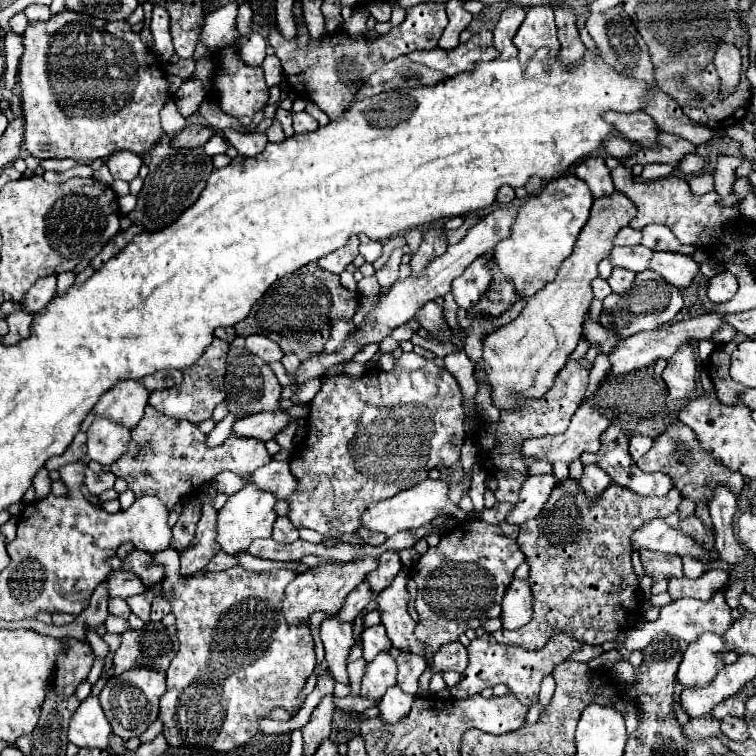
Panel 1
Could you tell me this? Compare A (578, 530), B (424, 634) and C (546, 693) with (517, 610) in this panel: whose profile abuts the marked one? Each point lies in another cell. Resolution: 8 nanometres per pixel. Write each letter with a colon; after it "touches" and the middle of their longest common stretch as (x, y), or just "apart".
A: touches (531, 614)
B: touches (503, 596)
C: apart

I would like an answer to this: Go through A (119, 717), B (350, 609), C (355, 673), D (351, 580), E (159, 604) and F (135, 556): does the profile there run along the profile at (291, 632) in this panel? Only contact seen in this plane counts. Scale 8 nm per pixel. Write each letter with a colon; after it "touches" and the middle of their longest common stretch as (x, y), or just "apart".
A: touches (162, 695)
B: apart
C: apart
D: touches (281, 606)
E: touches (170, 604)
F: touches (159, 565)

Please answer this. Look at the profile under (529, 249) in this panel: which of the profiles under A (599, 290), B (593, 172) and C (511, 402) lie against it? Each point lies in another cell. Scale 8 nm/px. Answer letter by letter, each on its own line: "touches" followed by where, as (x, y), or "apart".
A: apart
B: touches (586, 184)
C: touches (566, 257)

